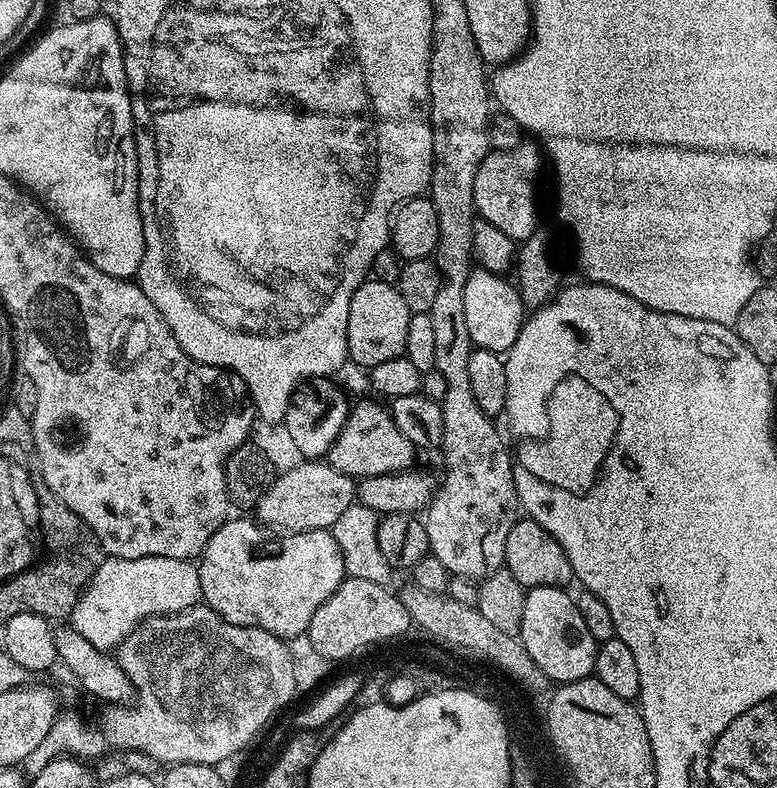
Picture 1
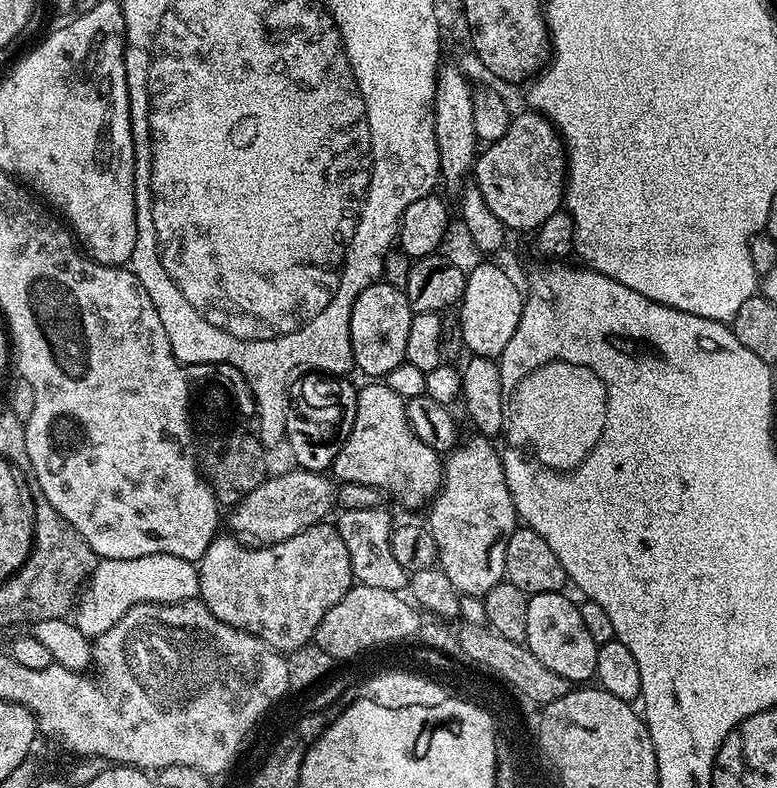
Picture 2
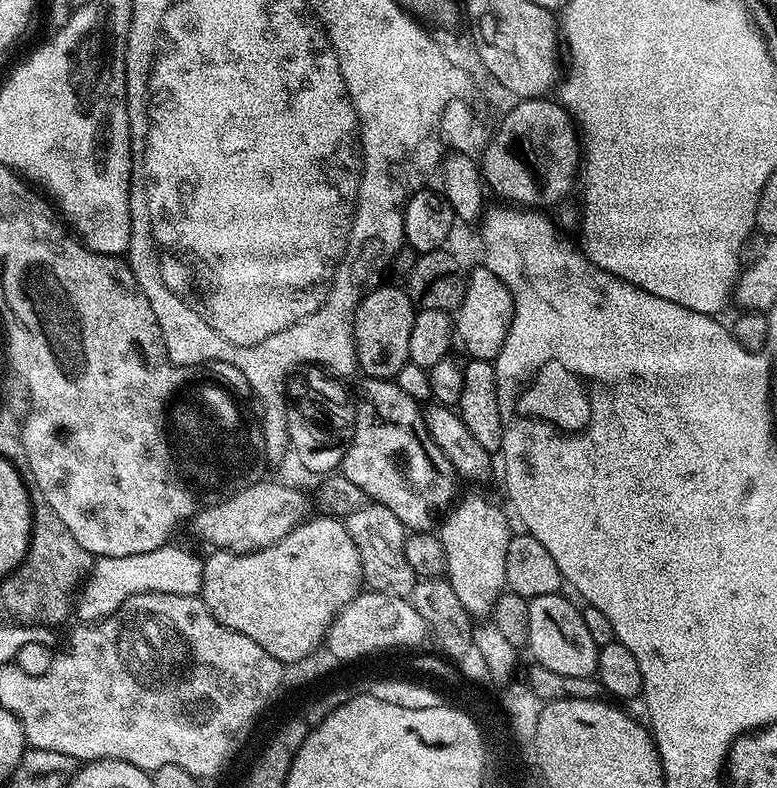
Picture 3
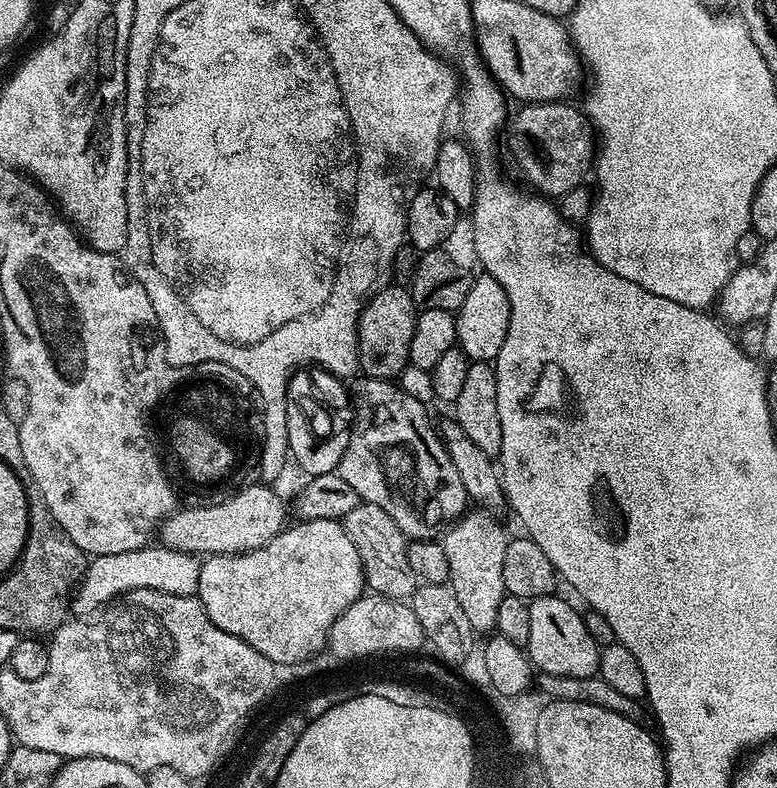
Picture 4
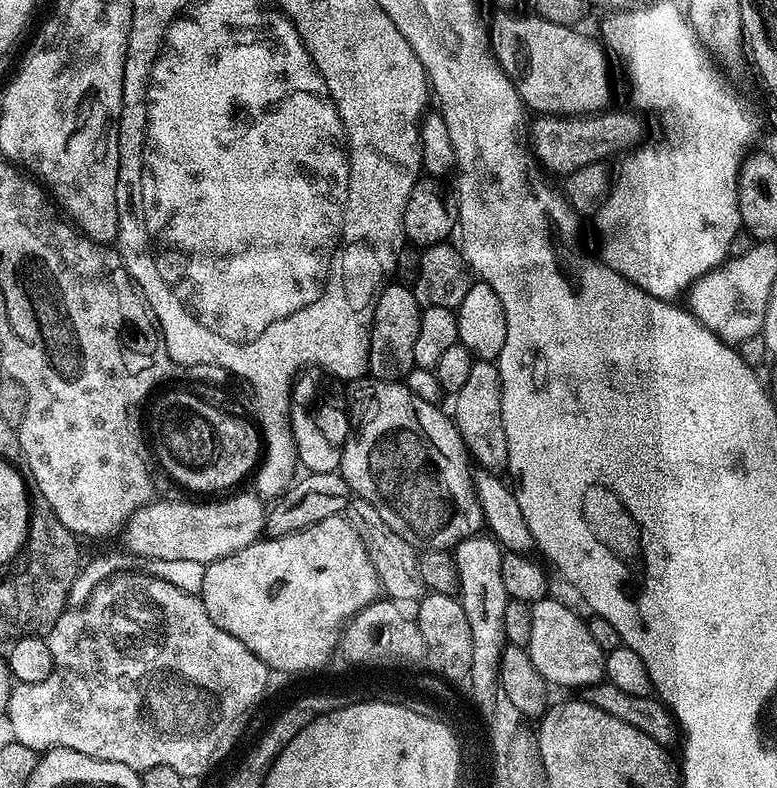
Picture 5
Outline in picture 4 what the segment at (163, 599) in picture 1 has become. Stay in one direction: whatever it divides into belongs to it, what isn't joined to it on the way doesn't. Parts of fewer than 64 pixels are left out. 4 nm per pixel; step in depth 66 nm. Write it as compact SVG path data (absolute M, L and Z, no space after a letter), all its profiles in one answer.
M149 546L130 550L126 554L95 557L84 571L84 579L80 581L70 601L71 611L77 617L88 618L99 613L102 606L111 604L117 596L143 588L162 590L179 596L196 596L200 590L201 563L199 555L178 552L163 546Z

